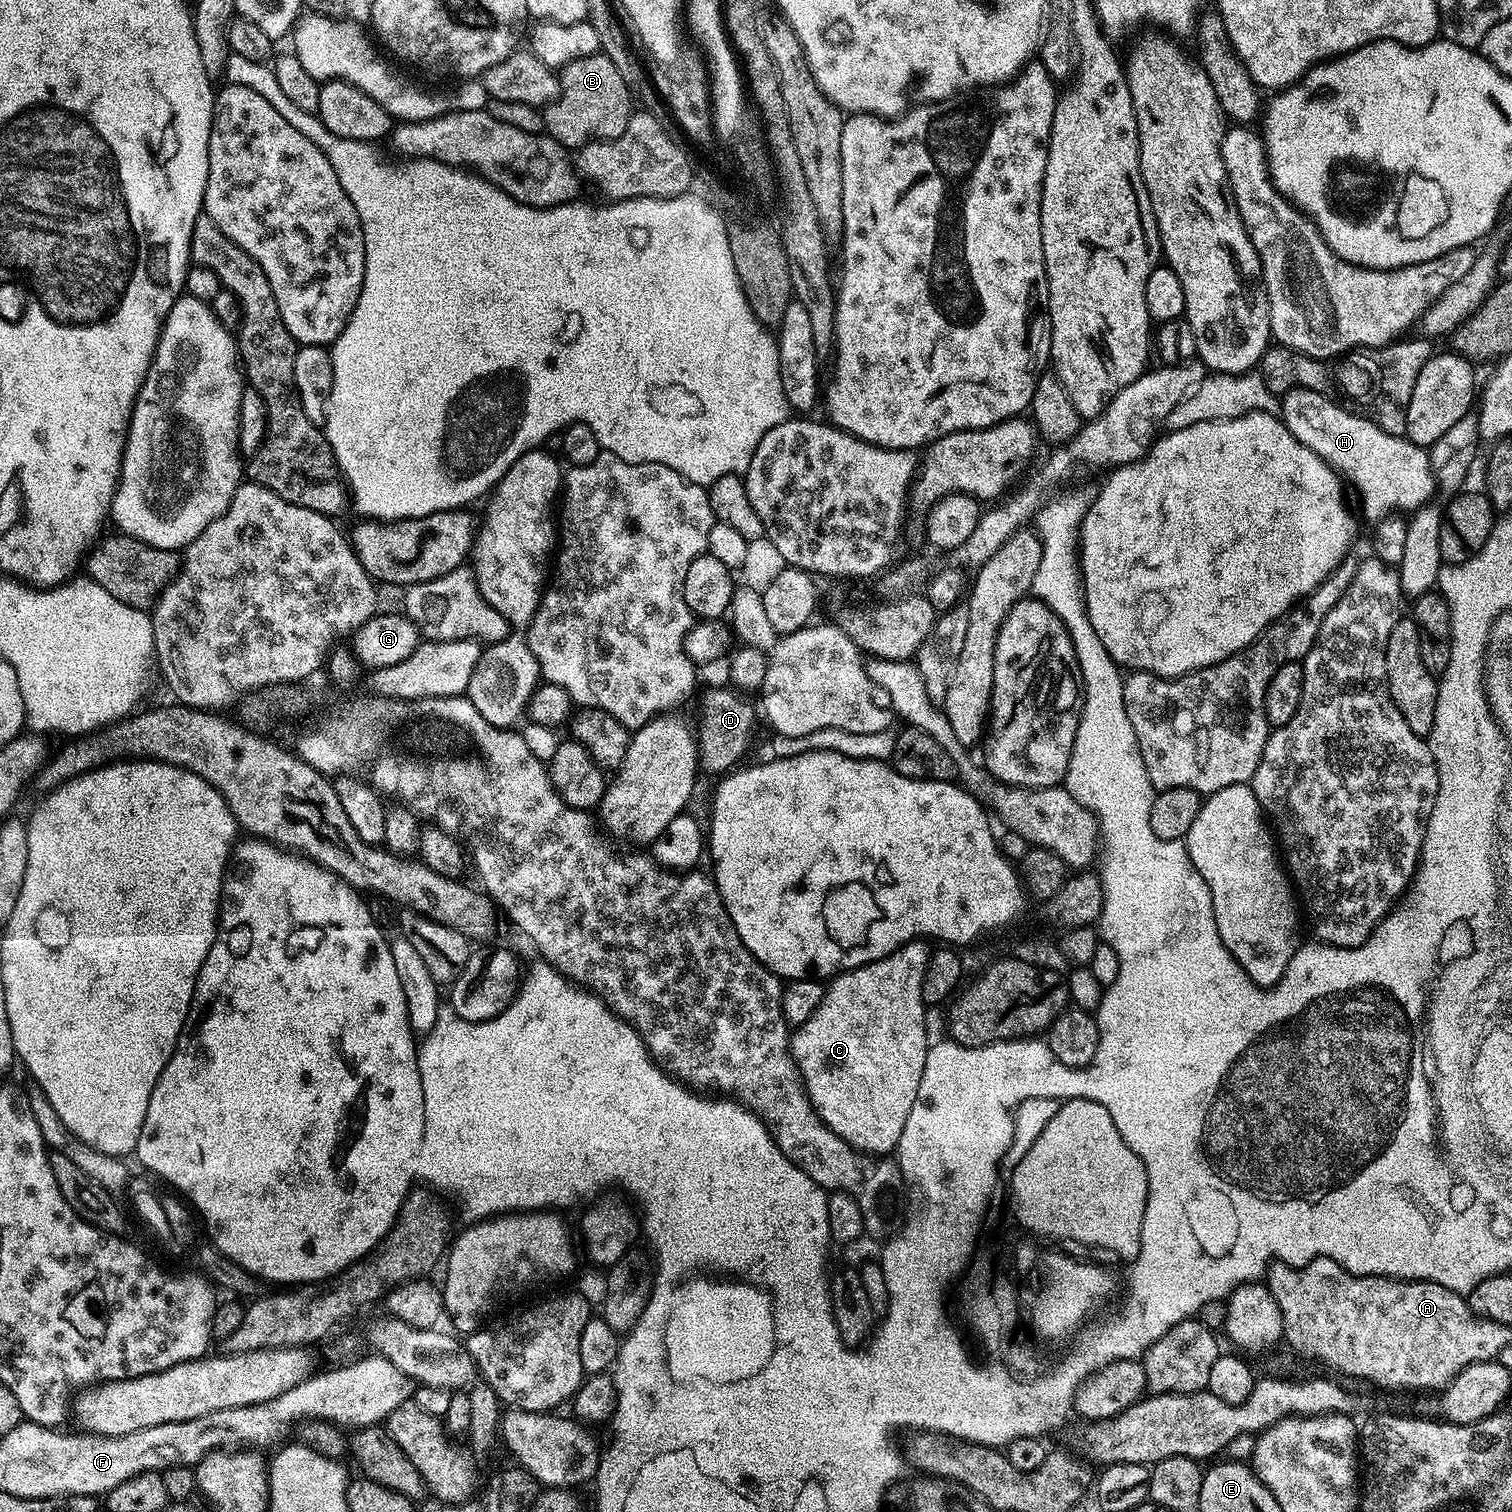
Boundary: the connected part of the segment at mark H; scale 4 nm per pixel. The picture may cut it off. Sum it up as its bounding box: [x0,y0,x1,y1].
[1279,386,1438,522]

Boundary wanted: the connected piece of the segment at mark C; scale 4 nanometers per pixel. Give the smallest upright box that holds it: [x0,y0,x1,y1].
[791,939,930,1158]

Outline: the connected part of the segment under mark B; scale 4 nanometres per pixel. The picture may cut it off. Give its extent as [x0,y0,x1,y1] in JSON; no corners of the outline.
[543,54,633,150]

